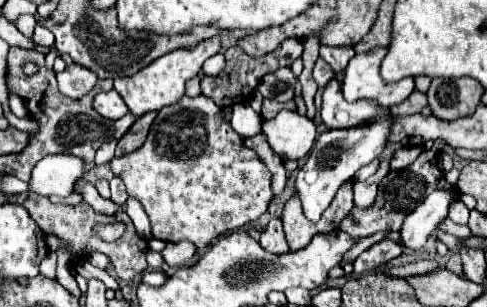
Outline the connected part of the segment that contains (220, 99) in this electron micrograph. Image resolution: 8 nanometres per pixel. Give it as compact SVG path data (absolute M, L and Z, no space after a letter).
M286 39L274 53L268 53L264 57L250 57L250 55L242 53L242 49L238 49L238 47L228 47L224 51L224 57L226 57L224 71L216 77L208 77L208 75L202 77L202 81L200 81L202 95L214 99L214 103L218 107L230 107L234 103L242 103L250 95L250 91L254 91L254 87L258 85L258 81L266 73L272 73L278 67L290 67L292 61L298 59L300 55L302 55L302 41L300 39Z

